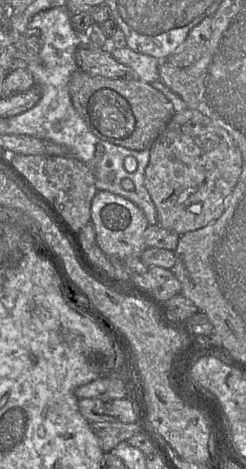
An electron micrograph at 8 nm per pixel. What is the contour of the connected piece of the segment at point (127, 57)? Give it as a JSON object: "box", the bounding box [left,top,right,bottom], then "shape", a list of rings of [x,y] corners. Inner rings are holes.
{"box":[112,47,187,113],"shape":[[[128,47],[112,48],[112,56],[120,63],[130,67],[136,79],[151,84],[160,91],[173,105],[175,113],[186,110],[187,104],[160,80],[160,60],[155,57],[136,52]]]}

